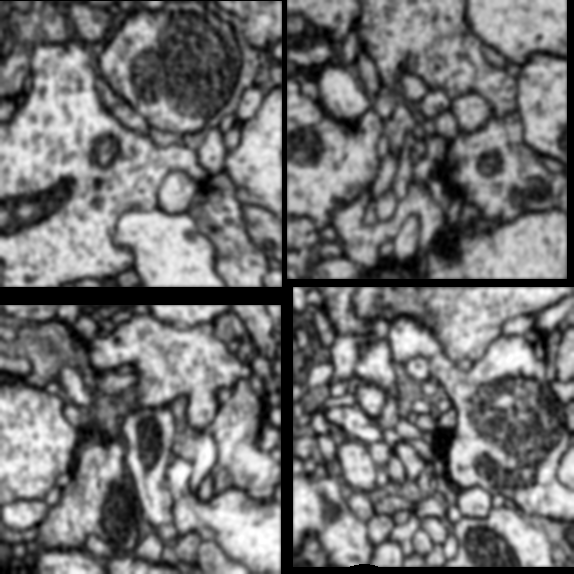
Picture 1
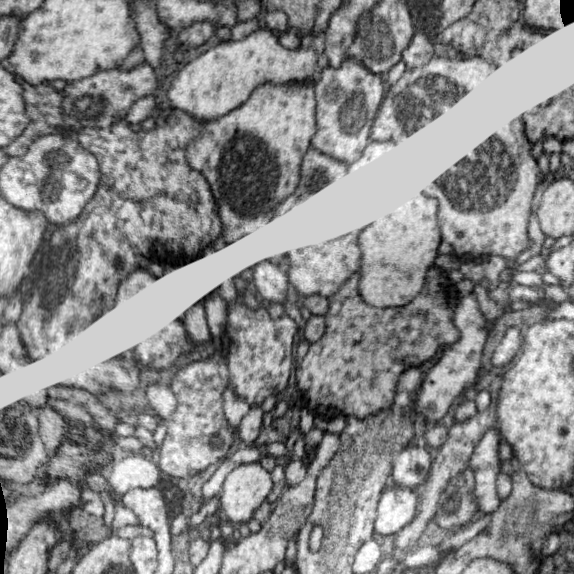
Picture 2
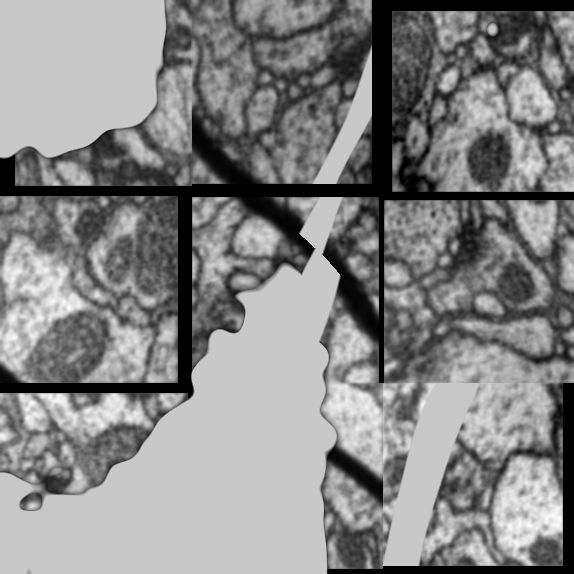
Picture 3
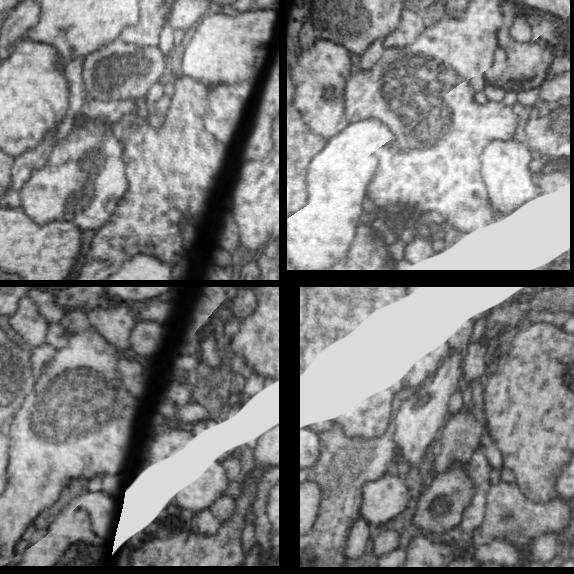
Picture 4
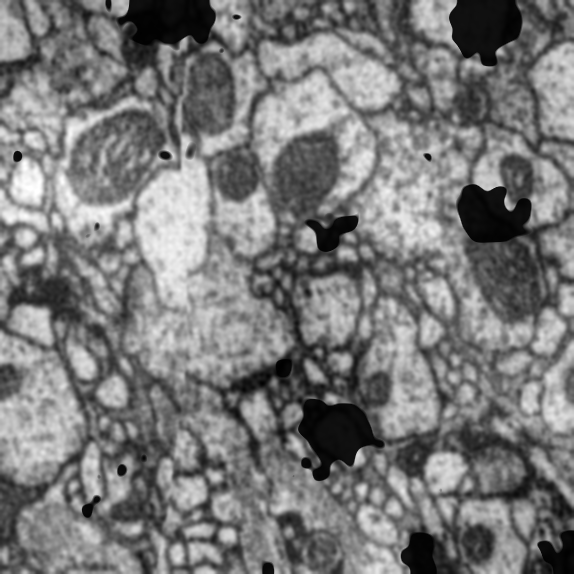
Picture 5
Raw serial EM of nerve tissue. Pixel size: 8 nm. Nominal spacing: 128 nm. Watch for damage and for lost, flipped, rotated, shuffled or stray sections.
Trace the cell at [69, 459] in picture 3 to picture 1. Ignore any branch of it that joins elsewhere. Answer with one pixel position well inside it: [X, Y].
[448, 422]

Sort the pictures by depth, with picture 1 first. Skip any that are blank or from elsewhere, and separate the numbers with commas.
1, 3, 4, 2, 5

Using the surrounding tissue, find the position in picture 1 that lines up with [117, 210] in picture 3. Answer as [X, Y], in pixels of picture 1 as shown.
[136, 23]

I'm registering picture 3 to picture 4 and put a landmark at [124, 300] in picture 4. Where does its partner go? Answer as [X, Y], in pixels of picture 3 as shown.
[114, 150]

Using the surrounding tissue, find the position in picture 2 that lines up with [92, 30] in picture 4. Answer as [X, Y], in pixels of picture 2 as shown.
[64, 62]

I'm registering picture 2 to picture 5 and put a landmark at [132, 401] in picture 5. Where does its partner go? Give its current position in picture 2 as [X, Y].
[446, 382]

